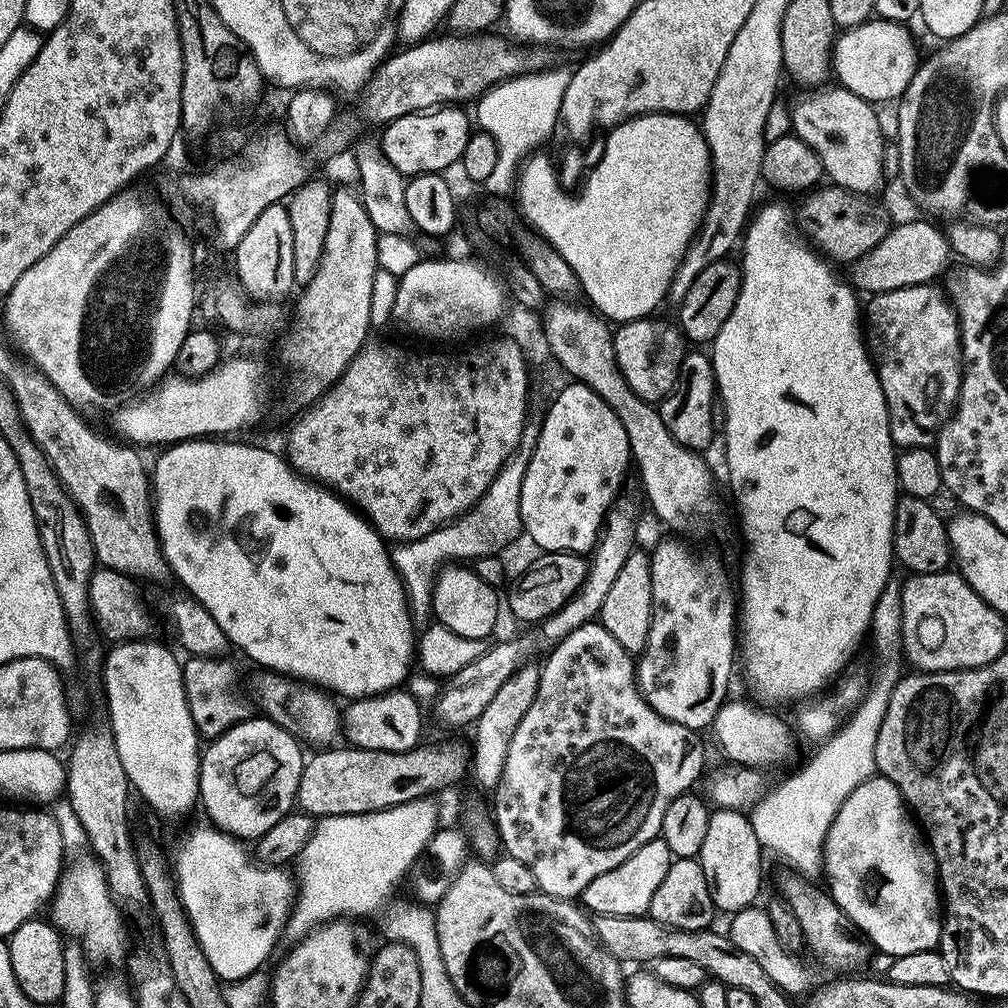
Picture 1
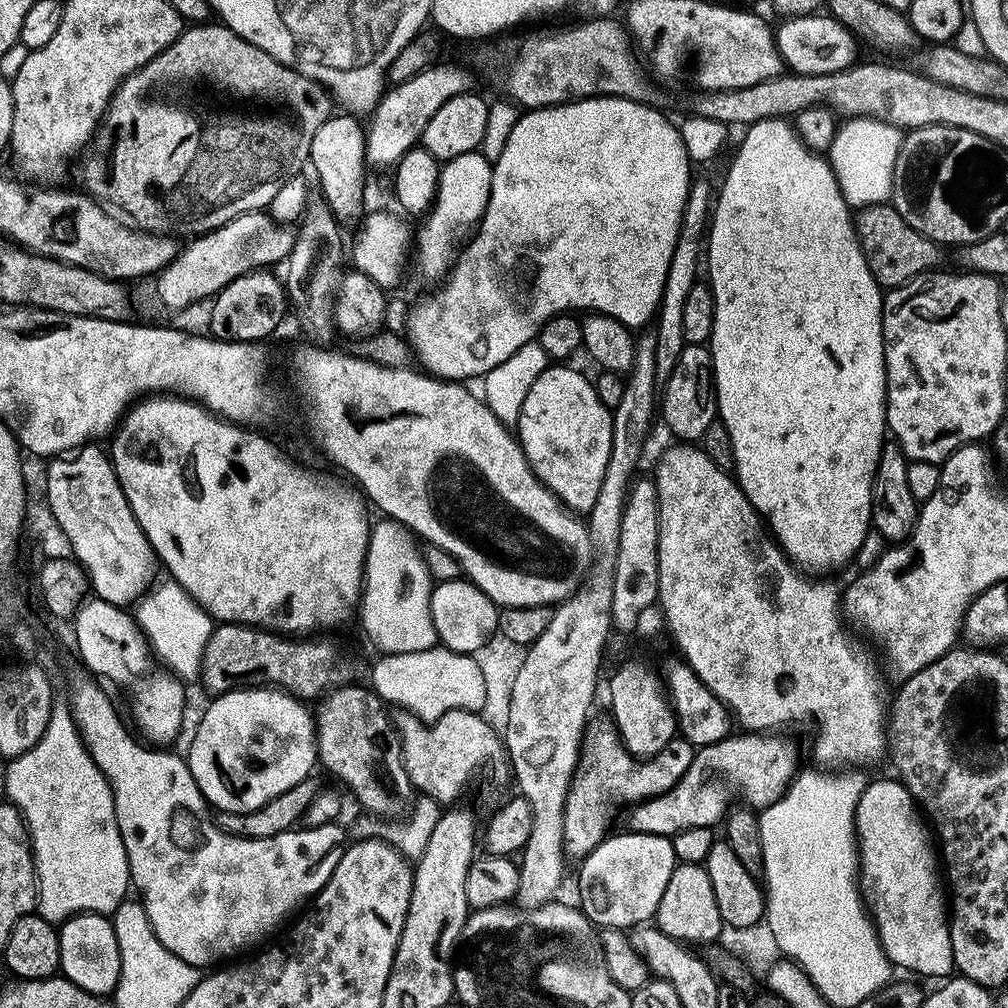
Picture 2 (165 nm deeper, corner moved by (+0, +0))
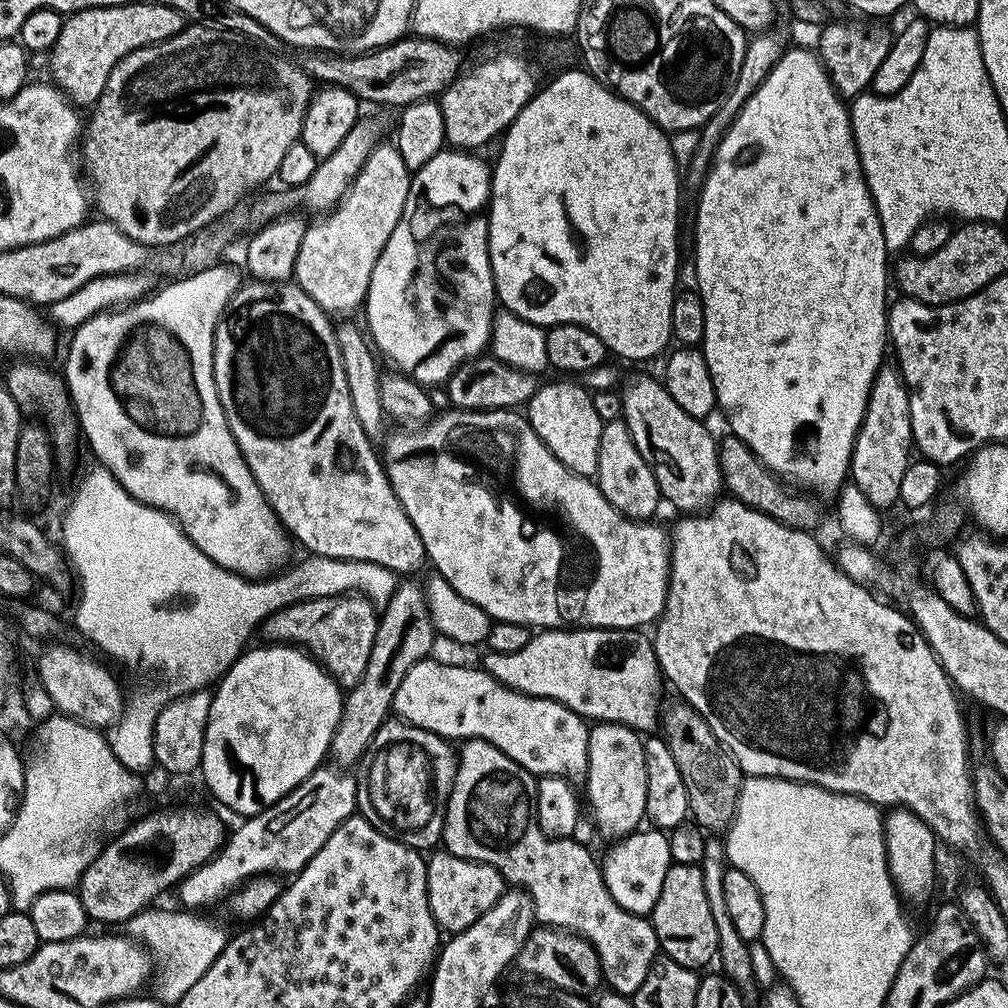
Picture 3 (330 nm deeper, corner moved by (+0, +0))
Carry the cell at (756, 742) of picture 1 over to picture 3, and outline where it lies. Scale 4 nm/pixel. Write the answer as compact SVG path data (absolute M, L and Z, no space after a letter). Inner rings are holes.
M554 628L551 630L540 630L533 635L522 650L517 650L514 654L498 654L488 652L483 657L482 664L486 671L498 682L516 692L525 692L528 696L541 696L547 700L556 700L559 704L564 704L572 712L577 712L588 722L611 722L614 724L625 724L628 728L635 728L641 734L647 734L661 727L662 703L660 704L660 684L662 685L662 673L660 663L656 661L656 650L651 639L644 637L643 631L634 628Z

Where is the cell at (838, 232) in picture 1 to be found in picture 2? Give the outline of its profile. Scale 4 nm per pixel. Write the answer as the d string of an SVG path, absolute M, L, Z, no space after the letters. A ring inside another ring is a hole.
M891 203L872 204L868 208L859 209L855 213L854 223L866 262L881 289L902 286L906 281L913 280L915 276L923 276L939 265L936 263L940 260L941 245L918 234L918 230L911 228Z

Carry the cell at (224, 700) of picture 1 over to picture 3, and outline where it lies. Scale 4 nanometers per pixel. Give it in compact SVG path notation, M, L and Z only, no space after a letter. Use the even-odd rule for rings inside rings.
M345 594L310 598L286 606L262 623L265 641L272 644L299 646L319 660L341 689L350 690L366 674L370 652L374 650L378 608L363 594Z

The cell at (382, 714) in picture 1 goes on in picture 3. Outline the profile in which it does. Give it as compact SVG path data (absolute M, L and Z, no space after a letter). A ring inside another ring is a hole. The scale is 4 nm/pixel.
M465 739L458 752L458 763L456 766L456 784L452 787L452 792L448 796L448 809L446 810L446 818L444 819L444 834L442 837L443 847L458 858L466 858L473 860L479 864L492 866L494 870L498 870L498 874L502 874L502 878L509 885L515 886L517 889L527 892L528 897L532 900L532 906L536 910L536 920L541 925L550 928L563 928L566 932L574 932L581 936L584 940L589 940L594 946L594 950L600 959L600 971L603 979L610 983L611 991L618 992L622 996L632 997L638 990L638 986L642 986L646 974L650 970L653 960L657 959L660 952L660 943L656 937L656 931L652 928L651 919L643 916L635 916L630 910L626 910L622 906L618 906L618 902L614 902L614 898L610 894L610 890L604 881L604 873L598 860L588 853L588 848L584 844L579 844L579 839L569 838L566 840L552 840L549 838L536 820L536 785L537 777L532 775L513 758L507 757L502 750L495 748L494 745L488 744L482 739Z

